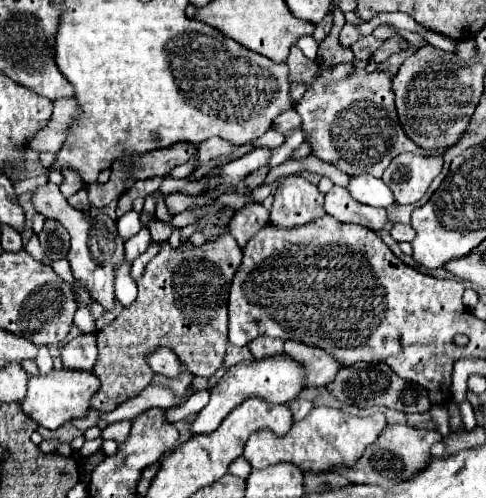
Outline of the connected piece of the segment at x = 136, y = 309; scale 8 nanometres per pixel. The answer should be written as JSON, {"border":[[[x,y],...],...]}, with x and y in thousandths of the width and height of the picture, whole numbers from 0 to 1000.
{"border":[[[467,464],[442,484],[426,484],[401,496],[389,480],[377,480],[364,500],[348,492],[348,484],[331,484],[327,508],[298,532],[294,552],[282,564],[286,592],[270,612],[255,616],[249,633],[224,655],[216,655],[198,671],[204,717],[191,737],[191,749],[208,765],[208,781],[187,797],[187,821],[200,825],[233,825],[241,813],[261,805],[265,797],[286,793],[311,765],[315,745],[298,733],[298,701],[319,701],[319,693],[340,693],[385,729],[389,745],[409,757],[434,757],[459,729],[459,713],[467,701],[467,596],[479,548],[496,532],[496,500],[479,472]]]}

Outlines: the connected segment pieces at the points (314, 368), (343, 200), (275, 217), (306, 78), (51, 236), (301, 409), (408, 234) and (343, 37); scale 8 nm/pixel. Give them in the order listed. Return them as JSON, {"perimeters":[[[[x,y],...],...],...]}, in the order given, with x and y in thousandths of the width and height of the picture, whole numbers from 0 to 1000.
{"perimeters":[[[[586,685],[586,709],[611,717],[611,725],[636,725],[636,773],[673,773],[710,737],[669,701],[652,701],[615,685]]],[[[685,371],[677,388],[669,388],[669,424],[702,448],[735,448],[759,460],[784,460],[796,448],[792,420],[747,412],[730,404],[714,388],[714,380],[693,371]]],[[[619,351],[578,359],[558,420],[558,444],[566,452],[611,456],[665,432],[665,388],[644,367]]],[[[603,94],[586,131],[595,135],[595,167],[628,167],[632,183],[619,203],[607,211],[607,223],[619,231],[619,259],[628,267],[628,283],[640,291],[640,311],[656,315],[669,327],[689,331],[722,355],[735,351],[767,351],[784,355],[809,315],[821,307],[854,307],[854,311],[912,311],[920,299],[883,303],[854,291],[829,263],[817,223],[813,223],[813,187],[809,187],[809,151],[800,143],[759,143],[759,131],[772,131],[772,118],[730,118],[722,127],[698,127],[685,135],[660,135],[652,122],[640,122],[623,110],[615,94]]],[[[93,440],[88,464],[80,468],[80,484],[105,524],[134,520],[142,508],[142,468],[113,440]]],[[[603,801],[595,809],[595,817],[603,825],[603,841],[615,845],[615,841],[623,841],[644,821],[644,805],[636,805],[636,801]]],[[[813,448],[800,468],[805,468],[805,476],[809,476],[813,484],[846,484],[846,480],[854,476],[850,456],[846,456],[846,452],[829,452],[829,448]]],[[[710,46],[706,62],[702,62],[702,70],[698,70],[698,86],[702,86],[706,94],[722,94],[722,90],[735,82],[735,74],[739,74],[735,54],[722,50],[722,46]]]]}

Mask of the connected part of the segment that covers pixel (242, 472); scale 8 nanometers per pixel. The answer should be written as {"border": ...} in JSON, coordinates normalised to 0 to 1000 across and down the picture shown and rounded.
{"border":[[[488,918],[475,934],[471,934],[471,950],[475,954],[488,954],[496,962],[508,962],[512,950],[516,950],[516,934],[512,926],[504,926],[504,918]]]}

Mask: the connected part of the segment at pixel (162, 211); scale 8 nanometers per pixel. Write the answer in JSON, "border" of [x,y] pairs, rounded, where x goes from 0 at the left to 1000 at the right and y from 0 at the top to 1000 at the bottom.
{"border":[[[311,388],[311,396],[319,396],[321,438],[340,446],[352,446],[354,436],[346,428],[335,396],[331,396],[331,392],[323,392],[323,388]]]}

